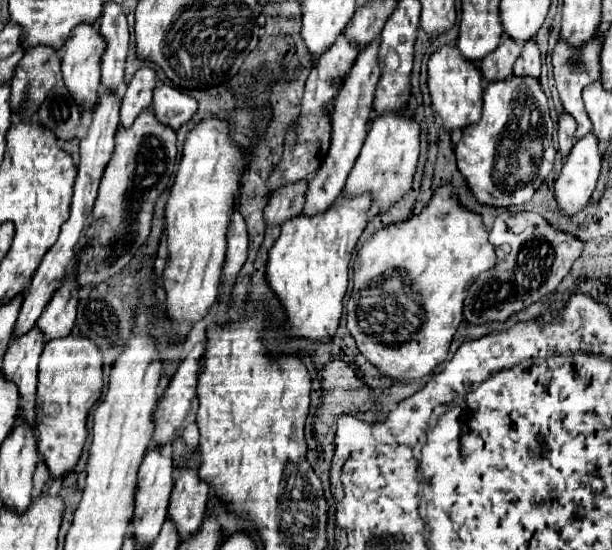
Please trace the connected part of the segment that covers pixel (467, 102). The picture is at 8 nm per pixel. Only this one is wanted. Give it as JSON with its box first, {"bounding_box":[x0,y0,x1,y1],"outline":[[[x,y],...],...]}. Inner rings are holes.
{"bounding_box":[429,45,483,129],"outline":[[[441,45],[429,59],[429,91],[433,99],[435,113],[443,119],[443,125],[453,129],[463,129],[469,123],[477,123],[483,105],[483,75],[479,67],[465,59],[455,45]]]}

